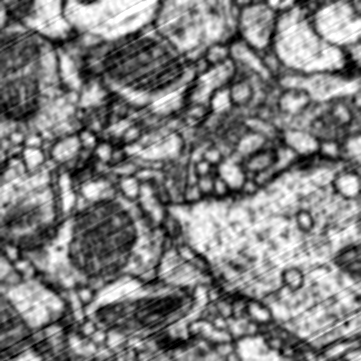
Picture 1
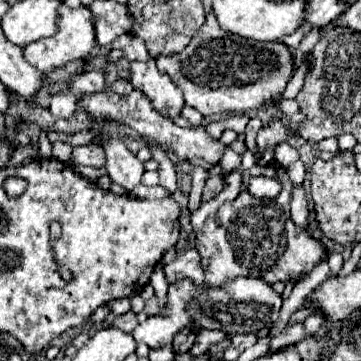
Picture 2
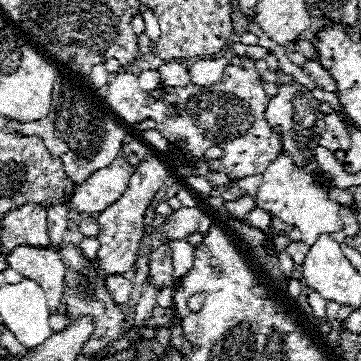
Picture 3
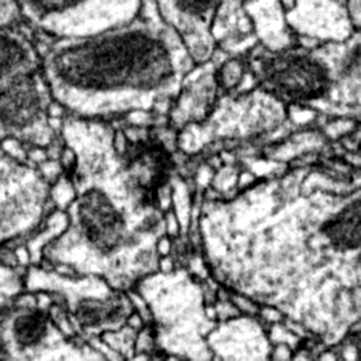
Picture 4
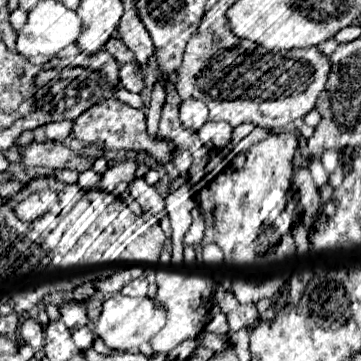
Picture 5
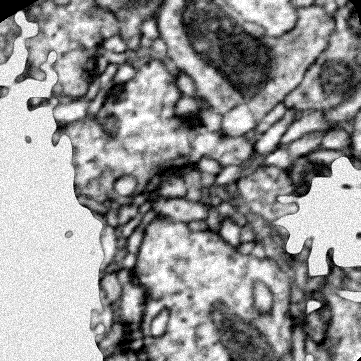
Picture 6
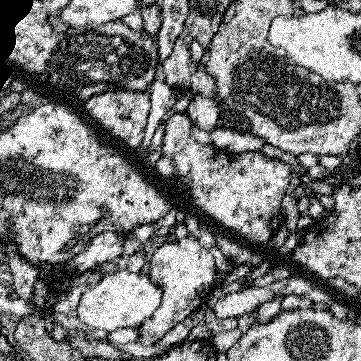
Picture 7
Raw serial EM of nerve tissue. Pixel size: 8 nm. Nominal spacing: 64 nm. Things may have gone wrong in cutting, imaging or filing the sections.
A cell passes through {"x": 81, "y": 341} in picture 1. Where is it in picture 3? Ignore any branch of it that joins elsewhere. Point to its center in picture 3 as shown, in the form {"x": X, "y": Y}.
{"x": 319, "y": 72}

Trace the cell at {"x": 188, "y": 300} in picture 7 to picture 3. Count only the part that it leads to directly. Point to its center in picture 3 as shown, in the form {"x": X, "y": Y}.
{"x": 291, "y": 195}

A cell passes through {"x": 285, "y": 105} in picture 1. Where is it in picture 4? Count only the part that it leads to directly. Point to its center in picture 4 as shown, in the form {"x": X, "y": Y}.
{"x": 298, "y": 115}

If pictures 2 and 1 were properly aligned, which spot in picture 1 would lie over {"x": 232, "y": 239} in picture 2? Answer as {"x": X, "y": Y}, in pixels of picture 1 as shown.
{"x": 128, "y": 239}

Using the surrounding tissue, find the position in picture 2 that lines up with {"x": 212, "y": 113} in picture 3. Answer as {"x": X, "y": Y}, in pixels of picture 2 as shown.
{"x": 260, "y": 222}

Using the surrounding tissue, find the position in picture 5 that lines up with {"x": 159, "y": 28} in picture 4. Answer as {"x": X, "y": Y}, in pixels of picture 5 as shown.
{"x": 202, "y": 44}

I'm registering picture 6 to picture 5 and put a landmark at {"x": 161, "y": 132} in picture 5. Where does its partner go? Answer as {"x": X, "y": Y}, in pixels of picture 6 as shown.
{"x": 238, "y": 161}

